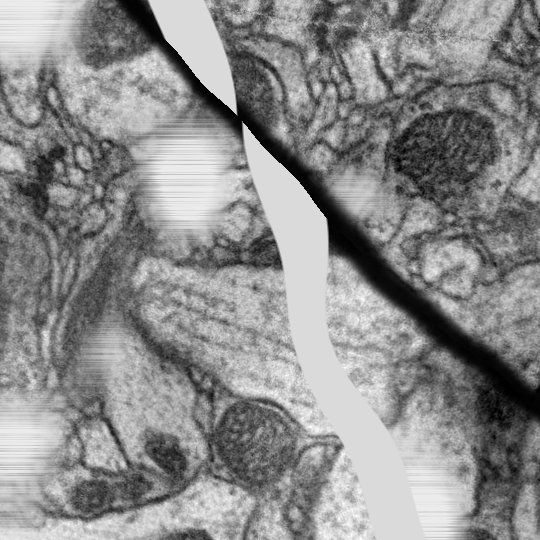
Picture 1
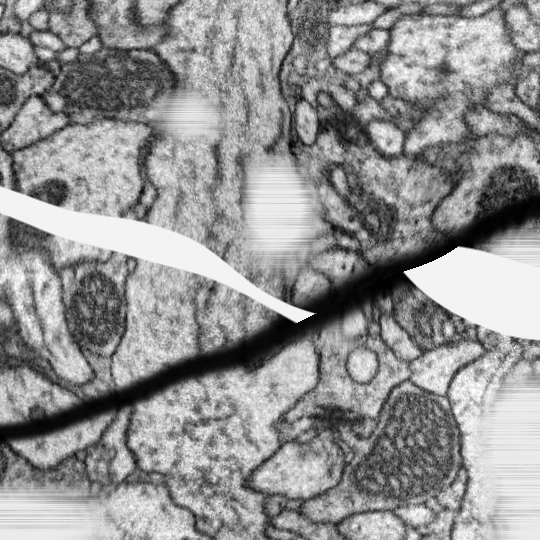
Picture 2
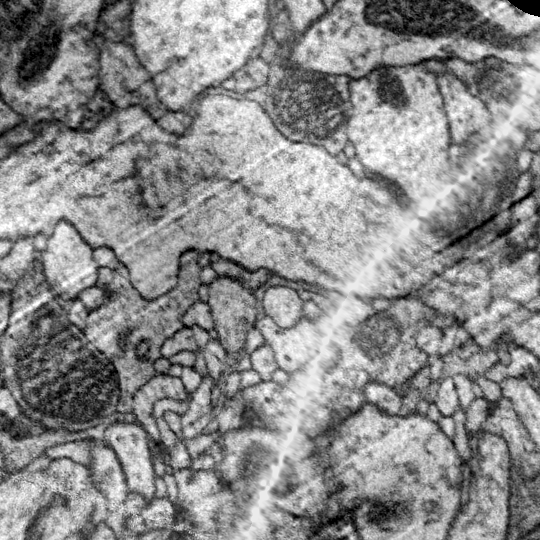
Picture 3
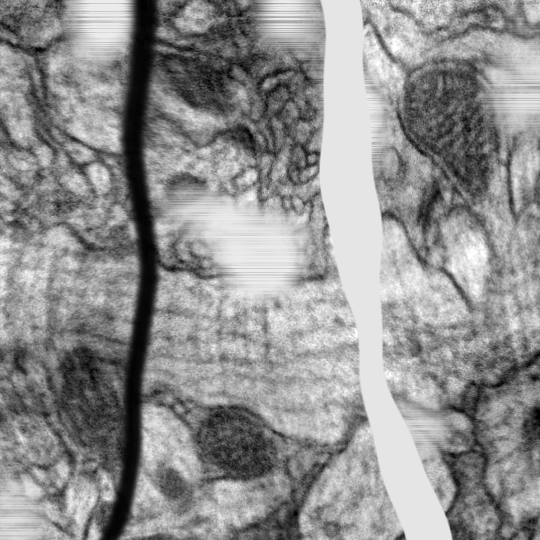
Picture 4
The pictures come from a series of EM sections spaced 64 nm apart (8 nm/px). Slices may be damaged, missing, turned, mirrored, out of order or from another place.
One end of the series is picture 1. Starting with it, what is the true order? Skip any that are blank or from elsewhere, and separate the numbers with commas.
1, 3, 4, 2

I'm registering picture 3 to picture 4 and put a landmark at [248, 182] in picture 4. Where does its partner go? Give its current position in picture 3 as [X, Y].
[259, 371]

